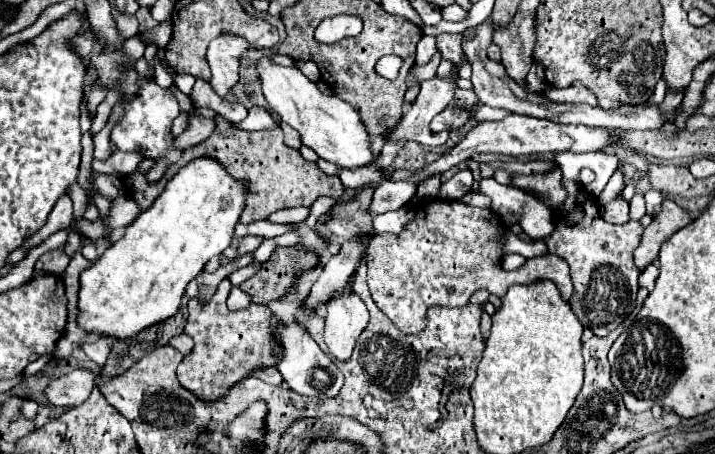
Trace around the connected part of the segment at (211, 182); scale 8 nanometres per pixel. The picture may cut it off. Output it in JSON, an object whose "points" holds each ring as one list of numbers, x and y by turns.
{"points":[[203,157,203,159,193,159,189,165,181,167,179,173,167,183,167,187,165,187,165,191,161,193,161,197,157,197,157,201,153,203,153,207,147,209,147,211,143,211,143,213,127,227,125,235,123,235,119,241,115,241,89,269,85,269,85,271,79,275,81,289,79,289,79,301,77,301,77,309,79,309,77,325,79,325,81,329,85,329,87,333,97,333,97,335,101,335,101,337,115,337,115,339,121,339,121,341,123,341,123,339,135,337,139,331,143,331,143,329,147,329,147,327,151,327,151,325,157,325,157,323,173,317,173,315,179,311,179,303,181,303,181,297,183,297,183,293,185,293,187,283,189,283,191,279,195,279,195,277,203,271,205,263,207,263,211,257,221,255,221,253,229,247,231,237,233,237,233,227,235,227,235,223,239,221,239,215,241,215,241,209,243,209,243,201,245,201,245,187,243,187,239,181,233,183,233,177,229,177,229,173,221,167,219,161,211,161,209,157]]}

